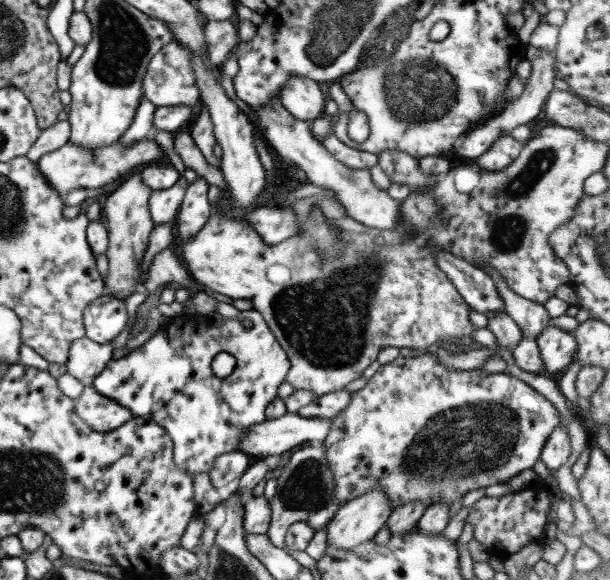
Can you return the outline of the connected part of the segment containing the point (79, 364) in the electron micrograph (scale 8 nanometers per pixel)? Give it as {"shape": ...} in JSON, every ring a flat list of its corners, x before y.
{"shape":[[87,336,76,339,68,351,67,371,84,386,92,385,97,374,112,359,113,350,110,344,95,343]]}

